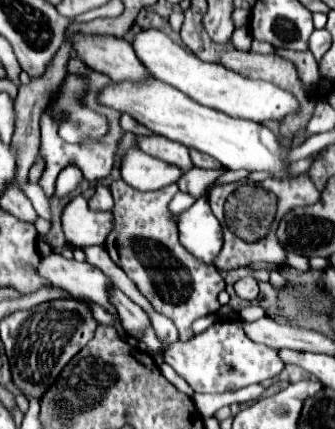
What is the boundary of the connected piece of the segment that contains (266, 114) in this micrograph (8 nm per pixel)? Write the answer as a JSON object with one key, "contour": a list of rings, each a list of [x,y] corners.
{"contour":[[[143,30],[135,36],[133,48],[139,60],[149,68],[151,76],[171,84],[173,88],[185,92],[191,96],[195,102],[221,110],[229,116],[235,118],[247,118],[255,122],[283,122],[283,118],[299,114],[299,100],[291,94],[285,92],[283,88],[263,82],[263,80],[251,80],[239,72],[233,72],[225,68],[223,64],[211,64],[199,60],[195,54],[191,54],[187,48],[175,44],[167,34],[161,30]]]}

